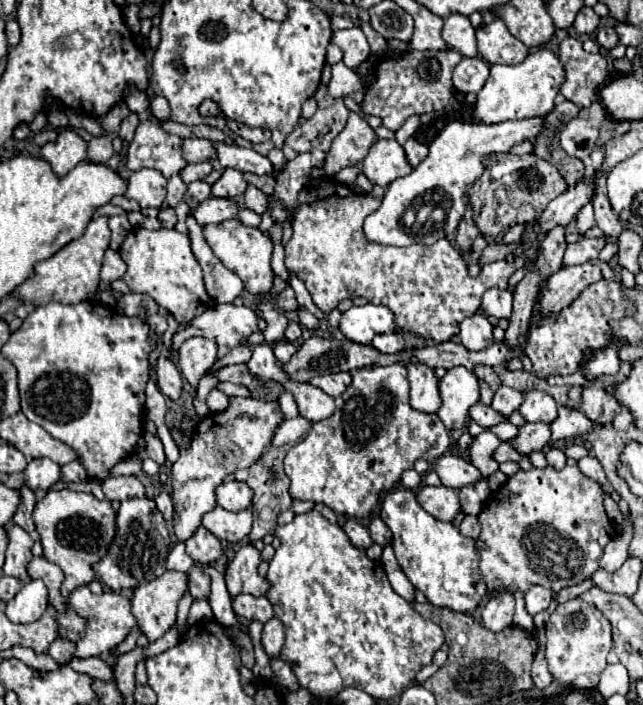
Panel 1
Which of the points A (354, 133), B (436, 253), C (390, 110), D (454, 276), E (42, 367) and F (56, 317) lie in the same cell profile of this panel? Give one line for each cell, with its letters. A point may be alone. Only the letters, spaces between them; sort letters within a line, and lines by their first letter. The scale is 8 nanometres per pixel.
A
B D
C
E F

